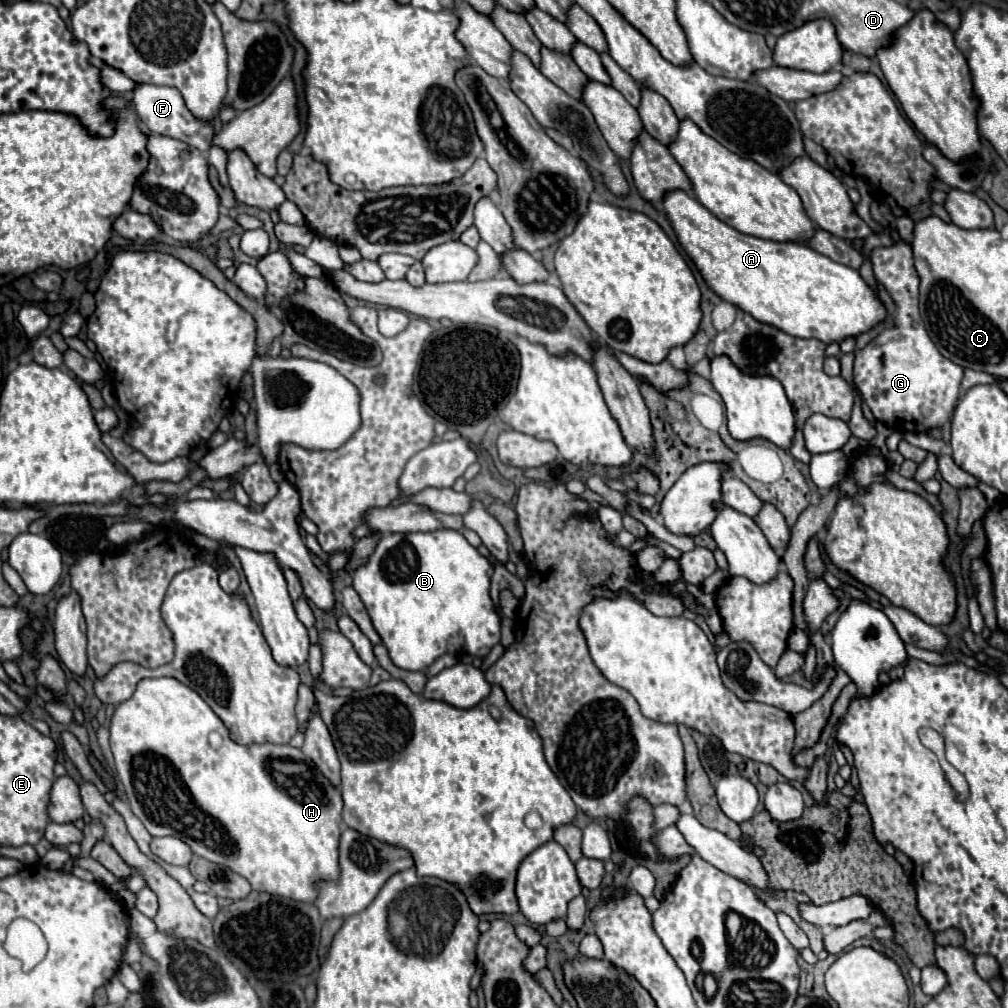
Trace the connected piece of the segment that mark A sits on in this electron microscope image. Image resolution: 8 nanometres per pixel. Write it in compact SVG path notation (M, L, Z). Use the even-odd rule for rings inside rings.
M681 189L665 193L661 205L677 235L679 245L695 263L695 267L703 275L709 289L717 293L721 299L749 313L753 319L773 325L793 337L805 337L805 339L815 337L827 345L841 343L845 337L851 337L851 335L857 337L859 333L869 331L873 325L885 319L885 307L881 305L877 293L861 279L857 269L835 263L829 257L817 253L815 249L809 249L809 245L799 241L779 243L779 241L745 235L733 229L731 225L723 223L715 215L711 215L693 195Z

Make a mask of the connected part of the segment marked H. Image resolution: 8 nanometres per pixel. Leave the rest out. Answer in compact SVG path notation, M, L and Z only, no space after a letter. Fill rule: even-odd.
M157 677L157 679L141 679L137 683L135 693L131 695L131 699L119 703L113 711L113 717L109 725L110 747L115 759L115 773L119 775L119 781L125 789L125 795L129 799L131 811L141 819L141 823L147 827L147 831L155 837L163 837L163 835L171 835L177 837L181 841L185 841L189 845L189 849L193 849L193 855L203 857L207 861L219 863L219 865L227 865L231 867L235 873L243 875L251 887L255 891L265 891L271 895L281 895L281 897L289 897L295 901L315 901L317 897L317 889L315 889L315 881L331 881L339 877L339 825L341 825L341 809L343 809L343 801L341 801L341 793L329 783L329 779L313 765L313 761L309 761L309 757L303 755L301 749L295 749L291 745L273 745L273 743L261 743L261 745L237 745L231 737L229 737L229 729L223 725L223 721L213 713L213 709L187 685L179 683L173 677Z

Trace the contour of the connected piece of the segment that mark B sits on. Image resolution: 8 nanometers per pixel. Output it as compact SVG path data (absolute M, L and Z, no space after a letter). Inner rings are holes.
M437 529L427 533L391 533L383 535L367 563L353 571L353 589L365 603L373 627L389 649L393 663L407 671L425 671L443 653L465 651L473 657L487 657L491 647L501 641L501 619L489 597L491 575L491 563L469 545L461 531Z

